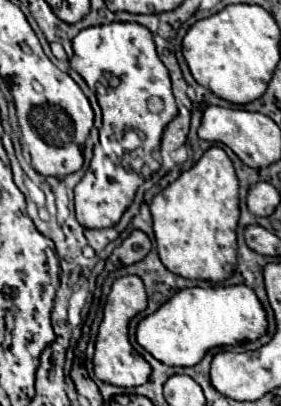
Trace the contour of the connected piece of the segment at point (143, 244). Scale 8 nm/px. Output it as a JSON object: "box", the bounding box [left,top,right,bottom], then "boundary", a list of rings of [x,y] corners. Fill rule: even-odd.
{"box":[113,230,151,266],"boundary":[[[135,230],[129,234],[129,238],[123,240],[119,248],[115,248],[113,254],[121,260],[123,266],[129,266],[143,260],[149,254],[149,250],[151,250],[151,240],[147,238],[147,234],[141,230]]]}

